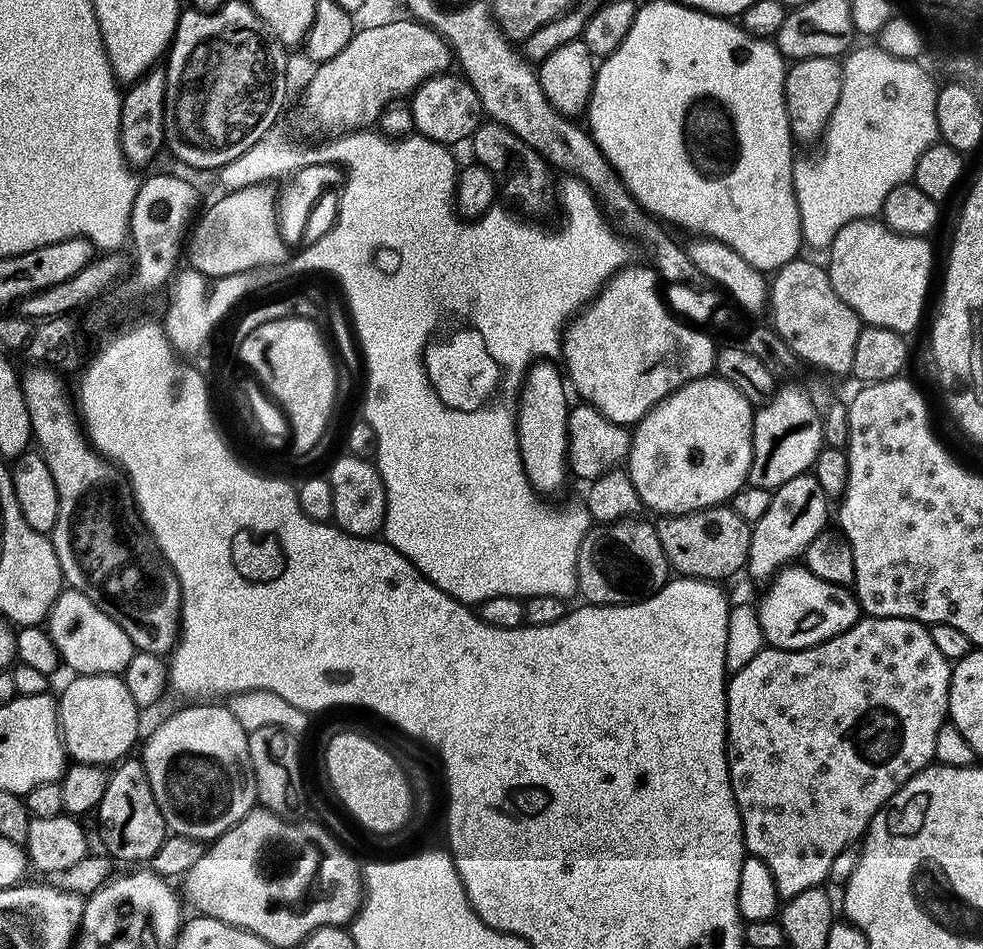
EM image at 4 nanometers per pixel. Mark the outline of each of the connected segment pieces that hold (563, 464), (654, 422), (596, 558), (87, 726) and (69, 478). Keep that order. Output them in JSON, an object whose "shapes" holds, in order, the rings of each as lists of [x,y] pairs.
{"shapes":[[[[551,359],[533,363],[528,369],[524,383],[521,384],[516,401],[516,441],[520,451],[520,464],[524,468],[524,476],[537,493],[556,492],[564,484],[564,479],[569,479],[568,471],[568,392],[565,377],[561,369],[556,368]]],[[[717,374],[674,390],[631,429],[626,471],[645,509],[677,516],[724,506],[748,484],[754,405]]],[[[629,518],[626,520],[617,520],[615,524],[602,524],[597,523],[595,526],[589,527],[588,533],[582,538],[582,542],[580,543],[580,549],[578,550],[578,562],[576,563],[576,586],[579,592],[579,595],[584,595],[583,598],[587,603],[590,604],[635,604],[637,600],[645,600],[647,596],[653,596],[658,589],[664,587],[665,584],[668,583],[670,579],[670,569],[668,567],[668,559],[666,558],[666,554],[662,550],[662,542],[658,542],[658,530],[656,529],[655,523],[650,519],[648,520],[640,520],[641,518]]],[[[77,675],[58,696],[58,715],[60,717],[60,738],[64,742],[64,751],[77,764],[98,764],[112,766],[129,755],[132,743],[140,732],[141,709],[137,708],[130,690],[126,690],[123,679],[115,676]]],[[[29,367],[29,372],[20,376],[20,385],[26,398],[26,410],[30,410],[35,447],[44,457],[46,466],[50,466],[50,474],[54,474],[54,486],[58,486],[58,522],[54,522],[50,535],[54,554],[58,554],[58,566],[62,566],[64,583],[71,591],[86,594],[94,606],[118,622],[118,626],[126,630],[126,638],[130,638],[133,649],[157,654],[171,653],[180,634],[178,578],[154,547],[153,541],[142,531],[142,521],[134,511],[132,493],[124,473],[89,444],[74,411],[70,392],[64,389],[63,378],[48,368],[51,367]]]]}

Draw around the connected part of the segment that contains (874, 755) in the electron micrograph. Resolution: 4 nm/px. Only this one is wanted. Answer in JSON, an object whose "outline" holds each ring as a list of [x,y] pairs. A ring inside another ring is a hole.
{"outline":[[[864,616],[842,634],[809,648],[786,650],[765,646],[742,667],[742,670],[731,673],[726,684],[730,786],[734,790],[734,798],[742,818],[747,855],[756,856],[768,864],[780,898],[789,900],[802,894],[802,890],[821,887],[828,880],[834,857],[841,850],[846,850],[846,846],[856,844],[868,831],[868,823],[872,821],[874,814],[878,814],[881,806],[911,776],[933,763],[934,741],[938,739],[940,727],[949,719],[948,691],[951,681],[952,664],[938,651],[938,646],[934,646],[934,638],[930,638],[925,625],[919,624],[916,620],[881,616]]]}

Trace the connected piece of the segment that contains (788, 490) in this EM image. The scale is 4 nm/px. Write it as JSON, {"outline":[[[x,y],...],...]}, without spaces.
{"outline":[[[811,474],[795,476],[790,478],[790,482],[775,488],[766,514],[762,514],[762,518],[752,525],[747,575],[768,582],[781,568],[799,561],[806,546],[810,546],[810,542],[814,542],[814,538],[829,527],[828,504],[830,497],[824,493],[822,486],[818,486],[818,478]]]}

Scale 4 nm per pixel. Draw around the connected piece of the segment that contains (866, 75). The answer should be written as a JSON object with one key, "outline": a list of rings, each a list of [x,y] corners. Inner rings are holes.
{"outline":[[[856,46],[843,57],[842,63],[844,66],[842,94],[838,98],[838,106],[834,106],[834,114],[830,118],[827,128],[824,129],[822,143],[819,145],[819,147],[821,146],[820,153],[817,154],[816,161],[813,164],[808,160],[797,159],[792,169],[792,185],[796,191],[796,201],[800,211],[800,234],[803,243],[807,247],[809,244],[810,247],[821,248],[821,250],[827,249],[831,245],[832,240],[838,234],[838,230],[842,230],[842,226],[846,226],[855,220],[867,220],[875,217],[884,207],[886,194],[890,194],[890,190],[894,190],[894,186],[911,181],[914,174],[914,166],[918,166],[918,158],[931,144],[937,143],[940,135],[938,118],[936,117],[938,84],[932,76],[933,81],[919,68],[921,65],[917,61],[894,58],[890,53],[883,52],[879,46],[872,46],[872,48],[859,48],[859,46]]]}

